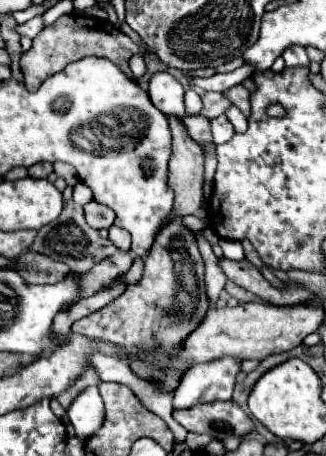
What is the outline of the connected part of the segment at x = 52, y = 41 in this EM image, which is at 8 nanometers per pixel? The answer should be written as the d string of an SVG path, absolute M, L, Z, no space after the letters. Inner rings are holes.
M61 16L55 24L43 28L37 38L33 38L33 46L29 52L23 52L19 64L23 76L25 76L25 86L27 90L35 92L43 80L47 80L49 76L61 72L69 62L81 60L85 56L99 56L99 58L107 58L111 62L115 62L115 66L119 66L129 78L137 80L131 70L127 60L135 54L145 54L143 52L145 46L137 46L127 34L123 34L119 28L115 28L111 22L107 20L97 20L91 16Z

